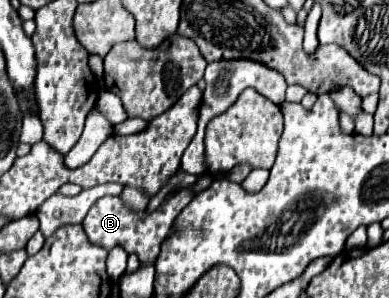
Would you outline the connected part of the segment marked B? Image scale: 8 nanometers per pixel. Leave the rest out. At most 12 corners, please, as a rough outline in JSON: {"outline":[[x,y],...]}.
{"outline":[[182,189],[154,213],[102,197],[88,211],[88,239],[122,245],[154,263],[176,215],[190,203]]}

